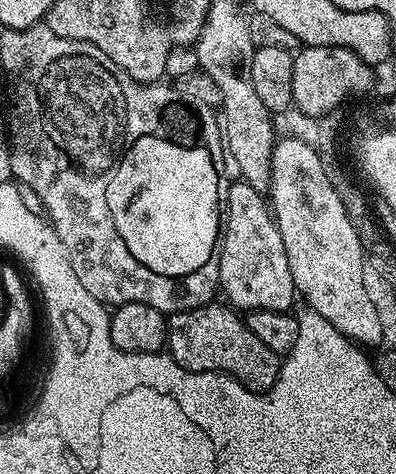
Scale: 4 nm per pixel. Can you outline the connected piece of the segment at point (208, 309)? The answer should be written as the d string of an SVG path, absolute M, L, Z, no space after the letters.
M216 305L180 310L171 315L167 319L167 353L187 370L215 370L237 378L247 390L269 390L280 375L281 359L254 336L245 319L231 305Z

